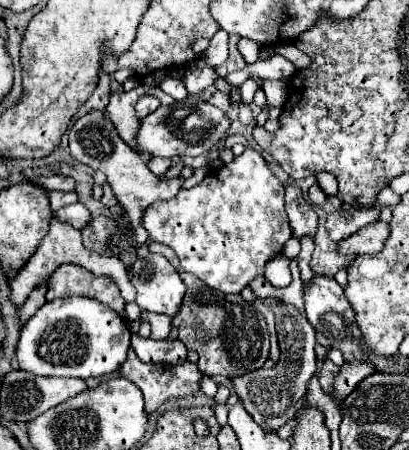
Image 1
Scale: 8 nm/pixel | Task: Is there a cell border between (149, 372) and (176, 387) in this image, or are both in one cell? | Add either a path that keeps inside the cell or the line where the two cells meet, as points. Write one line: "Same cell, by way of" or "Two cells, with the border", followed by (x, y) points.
Same cell, by way of (158, 387), (171, 390)

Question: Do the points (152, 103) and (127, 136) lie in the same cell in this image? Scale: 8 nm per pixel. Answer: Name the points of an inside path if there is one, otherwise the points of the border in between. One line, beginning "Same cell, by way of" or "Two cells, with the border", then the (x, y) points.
Two cells, with the border (140, 120), (137, 119), (135, 113), (135, 105), (143, 95), (154, 95), (154, 97), (157, 97), (161, 101), (162, 105)

